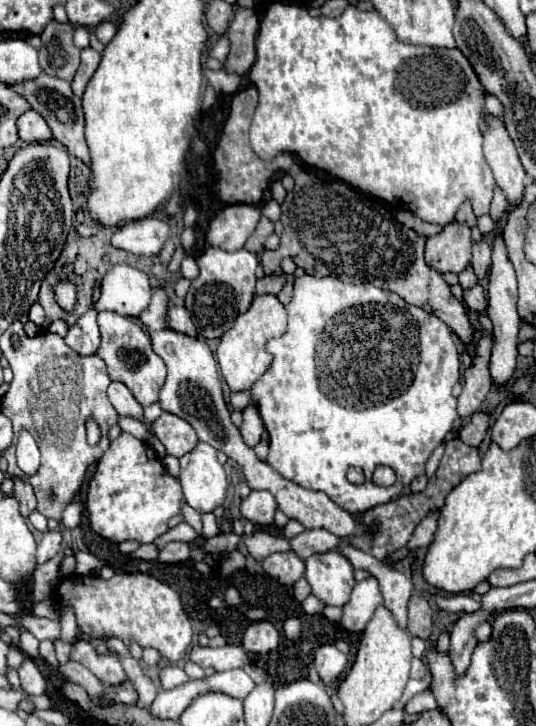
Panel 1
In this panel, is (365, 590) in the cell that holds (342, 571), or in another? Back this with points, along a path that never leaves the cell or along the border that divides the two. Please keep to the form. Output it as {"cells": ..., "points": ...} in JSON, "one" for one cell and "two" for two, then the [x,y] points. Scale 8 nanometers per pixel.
{"cells":"two","points":[[342,608],[344,607],[344,605],[346,605],[348,601],[350,601],[352,591],[354,590],[354,587],[356,586],[357,582]]}

